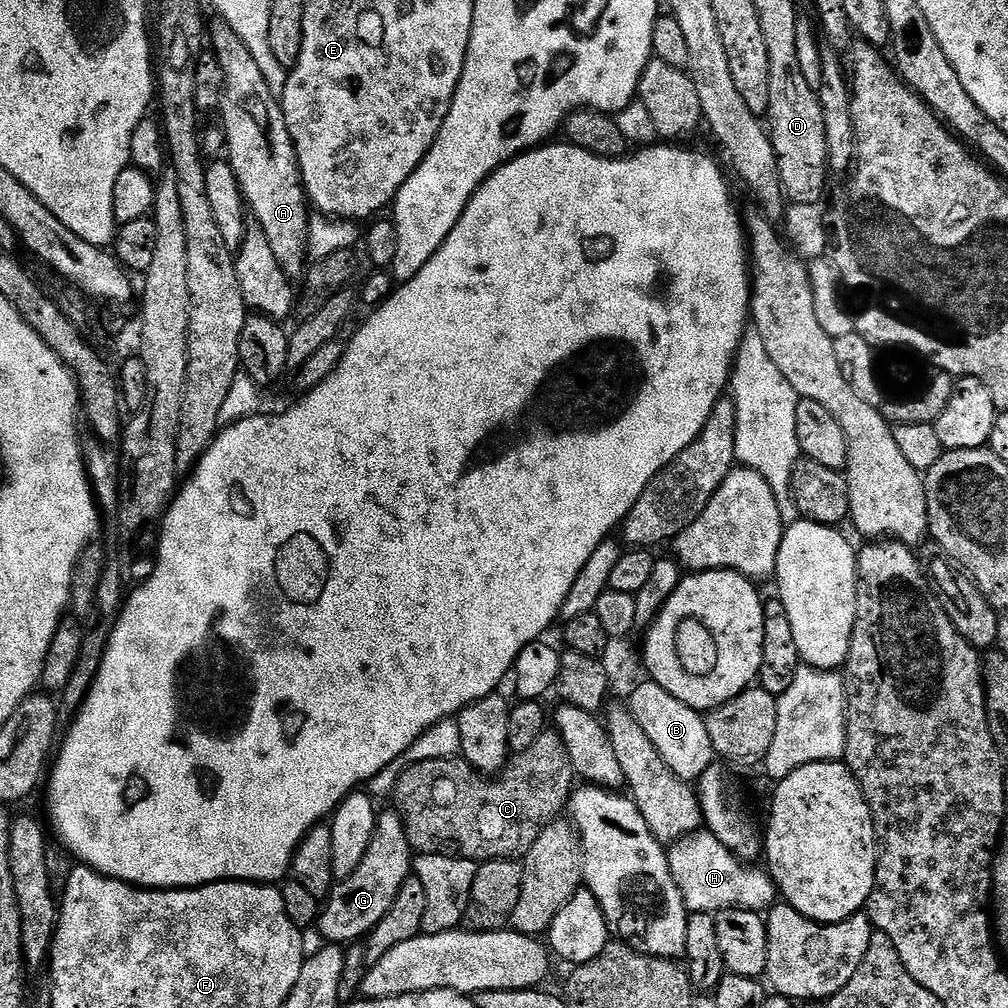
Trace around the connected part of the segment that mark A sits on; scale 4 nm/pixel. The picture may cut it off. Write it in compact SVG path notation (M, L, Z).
M216 18L213 21L213 24L212 21L210 24L210 50L218 58L218 66L224 79L222 102L218 109L218 117L220 116L218 124L224 133L226 159L238 178L238 186L244 195L247 211L251 219L258 226L262 226L270 242L270 250L274 250L274 258L278 258L278 266L282 266L282 270L290 278L303 277L310 260L308 254L310 201L304 191L304 180L300 177L296 147L290 138L284 112L280 109L277 93L272 92L266 78L262 78L262 69L258 66L258 62L254 62L254 54L246 50L246 42L242 42L242 38L238 38L238 34L234 34L234 30L224 20Z

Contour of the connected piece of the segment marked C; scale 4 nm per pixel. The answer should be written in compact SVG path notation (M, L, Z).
M546 730L534 746L515 753L495 778L477 772L463 758L409 764L398 778L394 801L404 820L406 838L413 853L442 852L446 856L461 856L464 860L477 862L507 860L527 854L530 846L538 842L538 834L559 817L556 816L559 812L565 811L566 801L574 788L572 780L572 764L562 738L554 730Z

